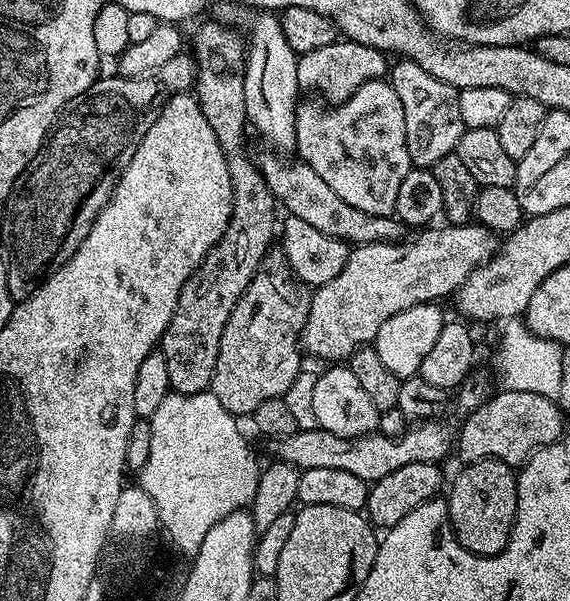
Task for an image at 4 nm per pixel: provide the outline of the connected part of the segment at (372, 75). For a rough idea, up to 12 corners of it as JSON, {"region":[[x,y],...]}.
{"region":[[346,38],[299,56],[297,82],[343,103],[388,75],[388,53]]}

